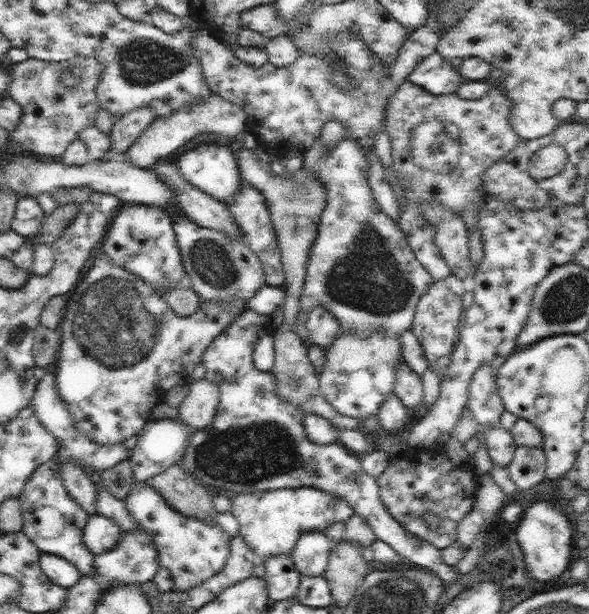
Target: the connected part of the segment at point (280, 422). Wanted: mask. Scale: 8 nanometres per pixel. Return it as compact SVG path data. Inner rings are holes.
M247 308L235 321L231 321L205 350L202 363L206 367L206 378L219 386L220 401L212 425L193 430L185 455L179 461L181 467L201 484L221 487L231 495L297 487L322 489L347 501L354 513L358 513L371 526L375 538L391 546L410 566L438 574L445 586L455 583L460 574L458 569L443 561L440 549L411 534L387 511L380 498L378 480L362 468L361 459L353 456L345 446L324 446L312 442L303 425L306 413L302 407L283 402L283 399L277 396L272 370L259 371L254 366L252 355L257 342L265 333L264 322L263 315Z

